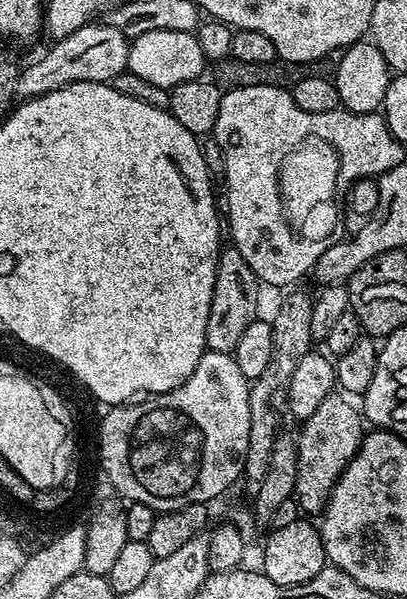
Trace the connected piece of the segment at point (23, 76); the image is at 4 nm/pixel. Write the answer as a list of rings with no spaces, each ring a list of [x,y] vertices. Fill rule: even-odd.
[[[106,22],[83,24],[78,30],[74,30],[74,34],[55,41],[51,45],[53,48],[41,60],[28,65],[25,63],[21,67],[16,79],[16,96],[25,101],[78,82],[109,83],[118,74],[128,71],[129,43],[129,37],[114,30]]]

